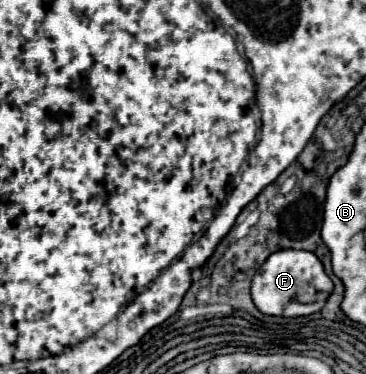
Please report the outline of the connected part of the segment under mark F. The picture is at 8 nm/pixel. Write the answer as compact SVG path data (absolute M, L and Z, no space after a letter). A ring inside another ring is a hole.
M279 250L273 252L265 264L255 272L251 296L263 314L271 316L307 316L319 312L333 292L333 282L327 276L321 260L307 250Z

